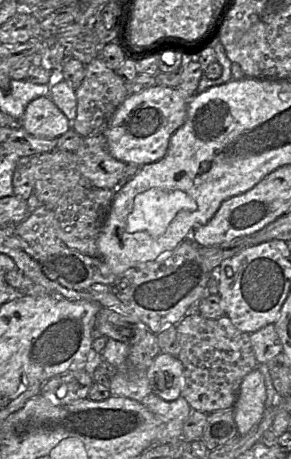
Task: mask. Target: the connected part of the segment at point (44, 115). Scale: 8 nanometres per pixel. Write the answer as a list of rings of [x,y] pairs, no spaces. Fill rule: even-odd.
[[[38,97],[26,107],[20,126],[38,138],[58,138],[72,127],[72,122],[49,97]]]

